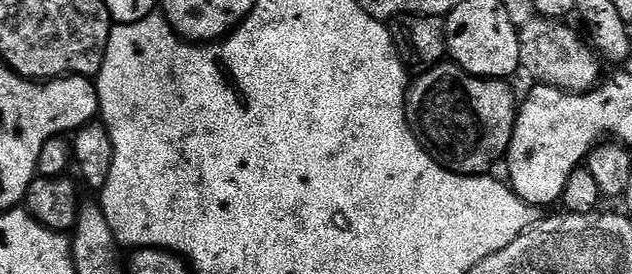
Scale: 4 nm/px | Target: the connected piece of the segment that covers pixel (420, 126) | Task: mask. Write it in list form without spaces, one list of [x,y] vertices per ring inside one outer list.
[[[440,64],[432,70],[418,75],[410,83],[407,92],[407,123],[415,134],[427,155],[442,164],[446,170],[455,174],[483,176],[495,165],[502,163],[507,157],[507,149],[513,136],[517,98],[507,87],[506,81],[498,78],[478,78],[454,64]]]

